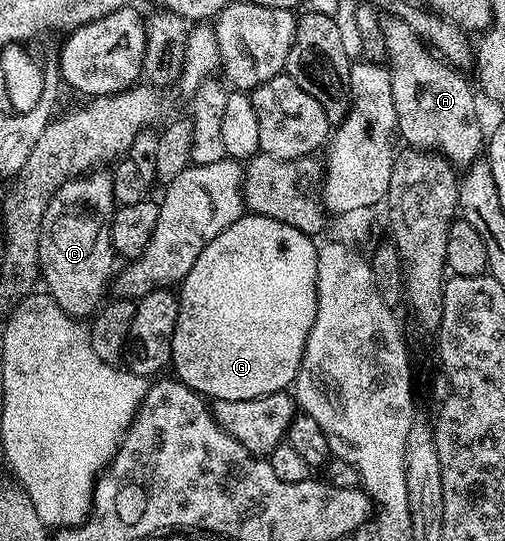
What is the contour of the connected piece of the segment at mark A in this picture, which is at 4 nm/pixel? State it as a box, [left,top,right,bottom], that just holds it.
[381,17,483,169]

